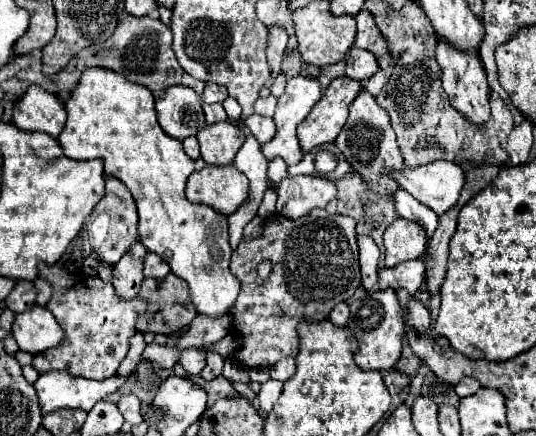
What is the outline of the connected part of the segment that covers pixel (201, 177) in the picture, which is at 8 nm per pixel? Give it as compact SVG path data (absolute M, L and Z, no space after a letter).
M205 165L201 171L191 173L189 183L187 183L187 199L191 203L203 203L213 207L217 213L221 215L231 215L235 213L247 199L247 189L249 189L249 181L247 177L235 169L233 165Z

